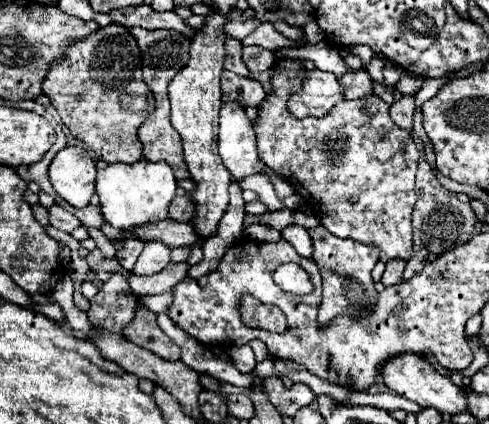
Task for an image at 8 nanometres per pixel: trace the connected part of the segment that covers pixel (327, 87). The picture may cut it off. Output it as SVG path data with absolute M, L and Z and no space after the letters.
M311 70L307 76L307 82L303 84L301 92L289 100L289 110L297 118L305 116L327 116L329 110L341 102L345 96L345 88L339 84L337 76L331 72Z

